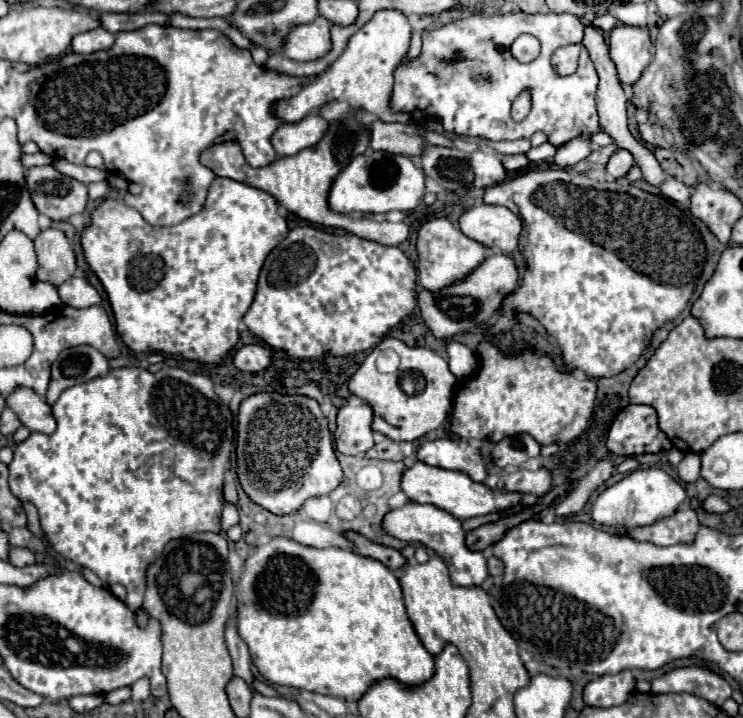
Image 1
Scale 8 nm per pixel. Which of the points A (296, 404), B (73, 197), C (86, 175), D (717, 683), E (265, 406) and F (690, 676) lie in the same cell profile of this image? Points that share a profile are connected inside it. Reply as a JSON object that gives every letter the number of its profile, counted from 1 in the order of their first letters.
{"A":1,"B":2,"C":3,"D":4,"E":1,"F":4}

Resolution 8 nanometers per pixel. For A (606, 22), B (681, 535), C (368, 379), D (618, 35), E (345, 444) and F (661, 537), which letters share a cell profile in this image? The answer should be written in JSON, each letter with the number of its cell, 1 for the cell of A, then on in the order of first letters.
{"A":1,"B":2,"C":3,"D":4,"E":5,"F":2}

